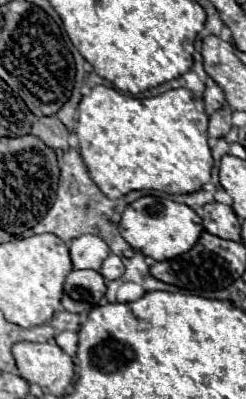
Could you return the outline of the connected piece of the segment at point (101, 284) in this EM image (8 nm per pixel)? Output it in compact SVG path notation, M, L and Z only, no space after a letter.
M70 271L66 277L66 287L80 287L90 293L94 303L98 303L106 293L106 279L98 271Z

